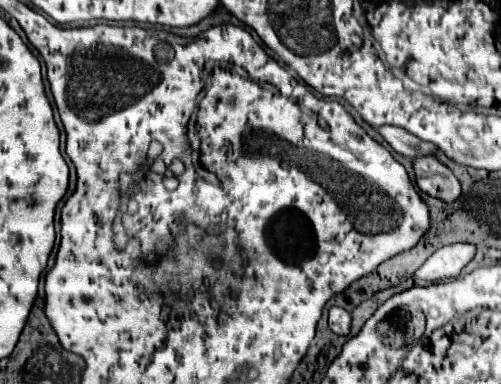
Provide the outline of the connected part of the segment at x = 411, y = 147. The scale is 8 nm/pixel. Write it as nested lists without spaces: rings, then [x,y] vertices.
[[[380,126],[378,132],[402,156],[416,158],[416,156],[424,156],[424,154],[432,154],[434,152],[434,144],[420,140],[418,136],[406,132],[404,128],[398,128],[398,126]]]

